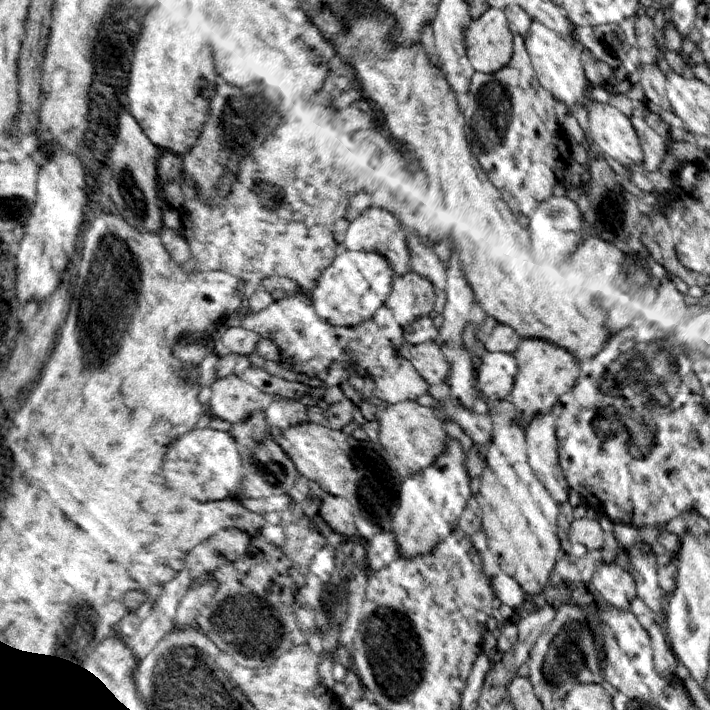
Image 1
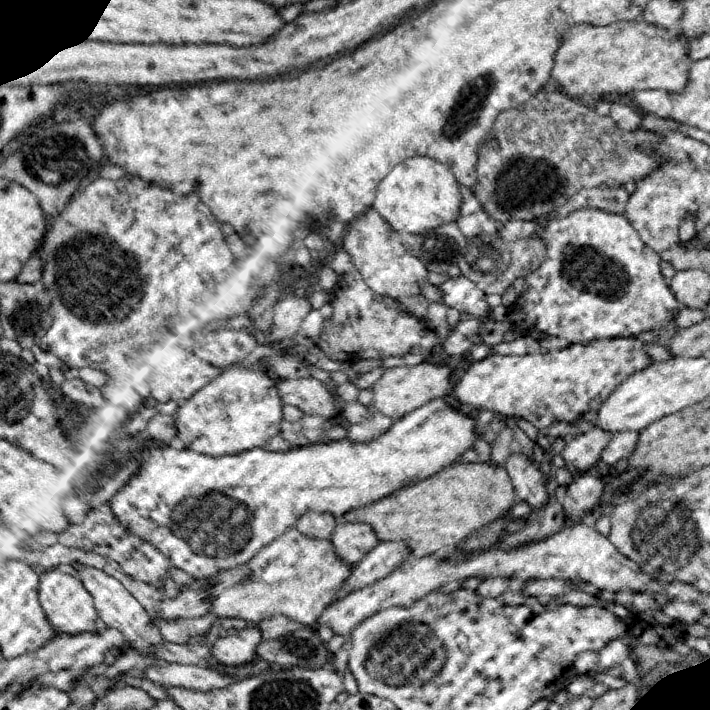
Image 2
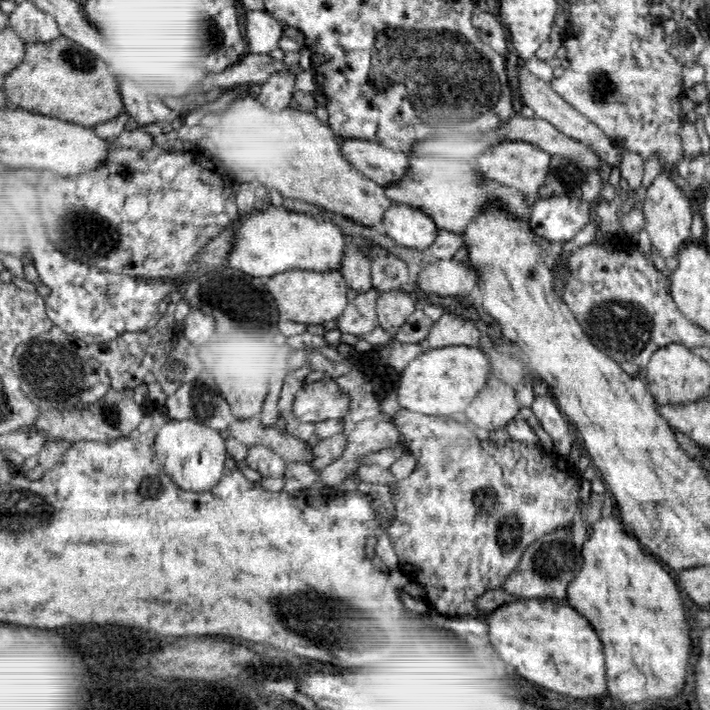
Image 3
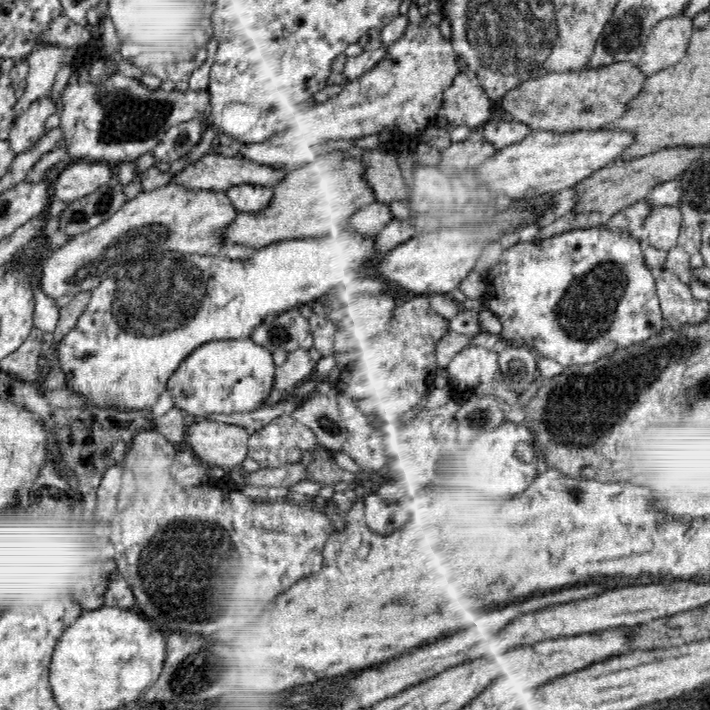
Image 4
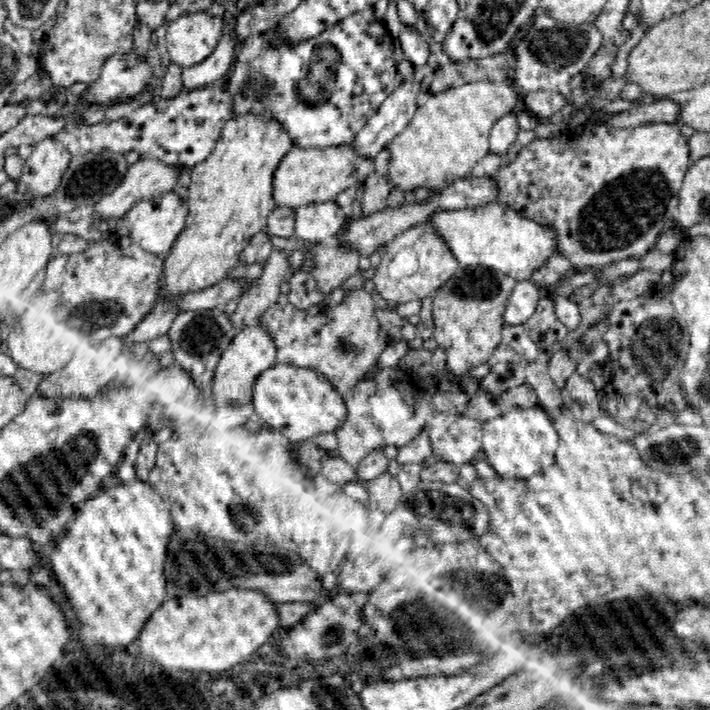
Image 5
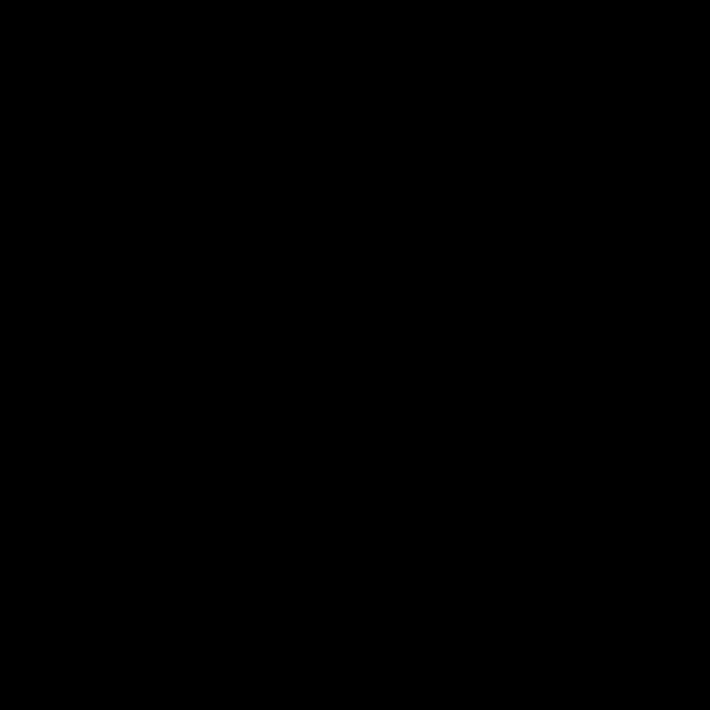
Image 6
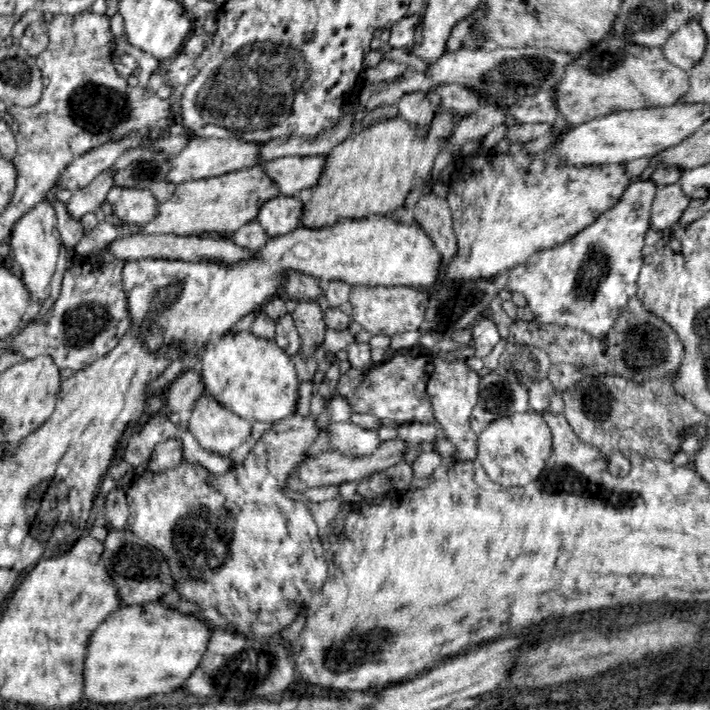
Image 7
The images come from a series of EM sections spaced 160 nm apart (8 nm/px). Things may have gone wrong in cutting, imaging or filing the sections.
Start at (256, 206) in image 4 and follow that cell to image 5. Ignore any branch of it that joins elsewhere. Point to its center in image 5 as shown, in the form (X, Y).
(320, 224)

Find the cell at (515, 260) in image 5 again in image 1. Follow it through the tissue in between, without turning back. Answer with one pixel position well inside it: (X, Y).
(430, 505)

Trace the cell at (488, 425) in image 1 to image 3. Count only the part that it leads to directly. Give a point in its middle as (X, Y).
(354, 269)

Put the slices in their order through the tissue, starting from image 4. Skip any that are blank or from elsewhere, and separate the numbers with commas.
4, 2, 7, 3, 1, 5

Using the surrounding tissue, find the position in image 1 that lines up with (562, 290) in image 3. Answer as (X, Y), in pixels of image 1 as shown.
(502, 187)

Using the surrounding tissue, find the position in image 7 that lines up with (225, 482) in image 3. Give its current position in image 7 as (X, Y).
(485, 475)

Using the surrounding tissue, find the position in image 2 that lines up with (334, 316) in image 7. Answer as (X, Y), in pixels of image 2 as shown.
(363, 407)

